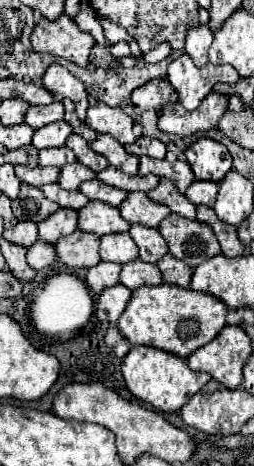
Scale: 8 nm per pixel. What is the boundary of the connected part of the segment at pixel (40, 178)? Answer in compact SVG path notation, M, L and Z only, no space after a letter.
M16 166L16 176L30 184L30 186L44 186L44 184L50 184L50 182L56 182L58 176L60 176L60 168L54 168L54 166L36 166L36 168L28 168L28 166Z

